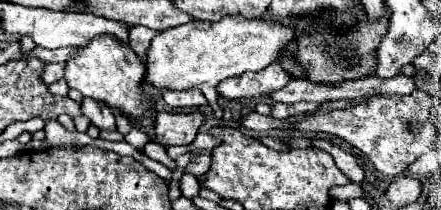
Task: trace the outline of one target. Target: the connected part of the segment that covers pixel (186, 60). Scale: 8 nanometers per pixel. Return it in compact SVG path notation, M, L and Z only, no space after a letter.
M224 16L218 22L188 22L160 32L146 54L146 82L156 88L188 90L198 88L208 104L218 104L216 86L226 80L244 74L246 70L262 70L276 62L294 40L296 30L280 22L270 20L242 20L242 16Z

